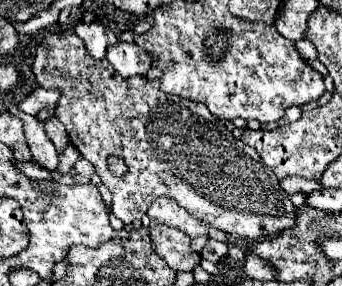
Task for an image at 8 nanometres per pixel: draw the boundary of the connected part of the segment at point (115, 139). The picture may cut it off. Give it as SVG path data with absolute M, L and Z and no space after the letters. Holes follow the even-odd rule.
M71 30L45 34L43 44L37 48L33 74L41 88L57 88L61 92L57 120L65 124L69 140L81 156L95 164L101 182L113 194L113 214L125 224L141 220L153 200L169 196L195 218L205 220L233 238L259 242L295 226L297 208L289 200L289 194L279 186L273 170L261 162L259 154L251 146L243 144L219 120L215 120L205 104L161 92L159 80L147 80L145 76L119 76L111 68L109 60L93 60L85 50L83 40ZM109 156L121 156L125 164L131 164L131 170L121 178L109 174Z

